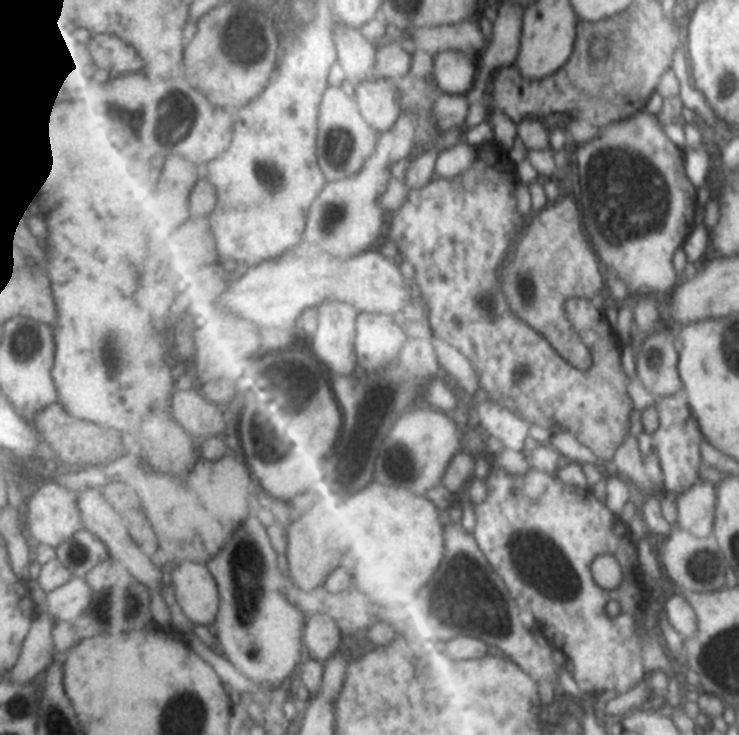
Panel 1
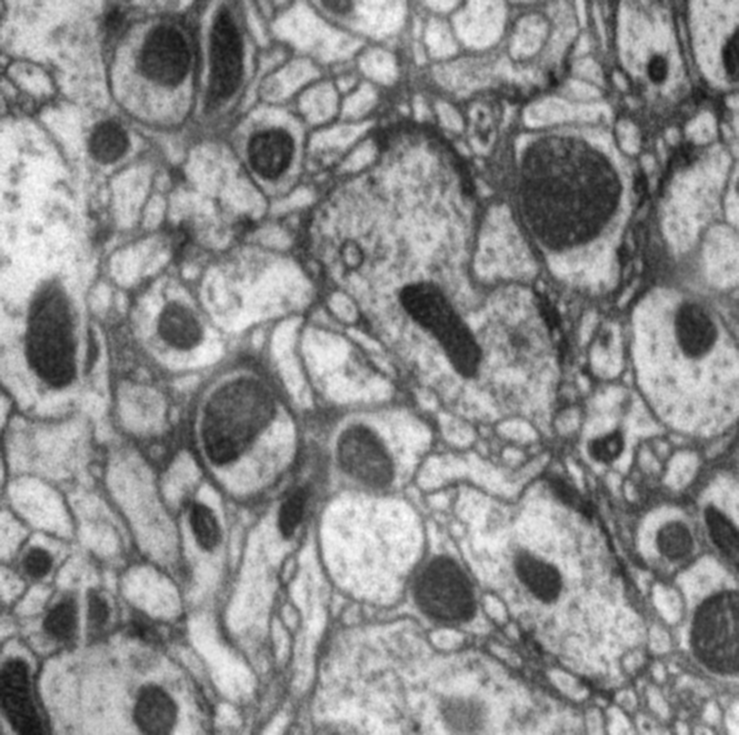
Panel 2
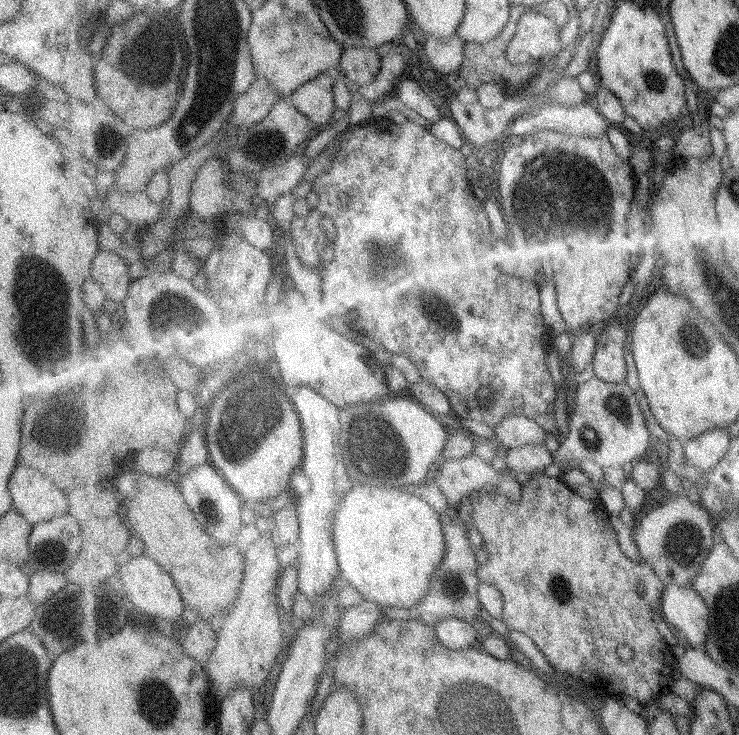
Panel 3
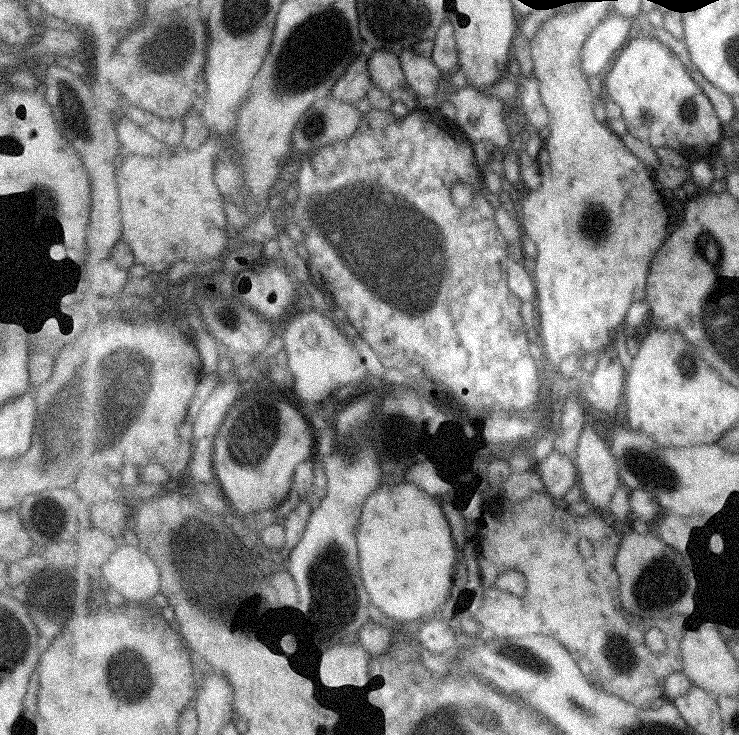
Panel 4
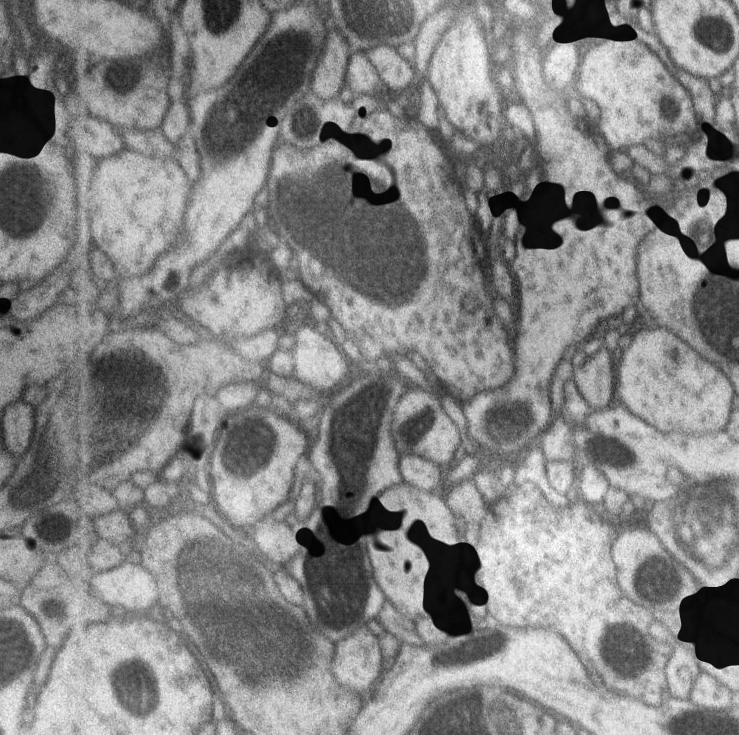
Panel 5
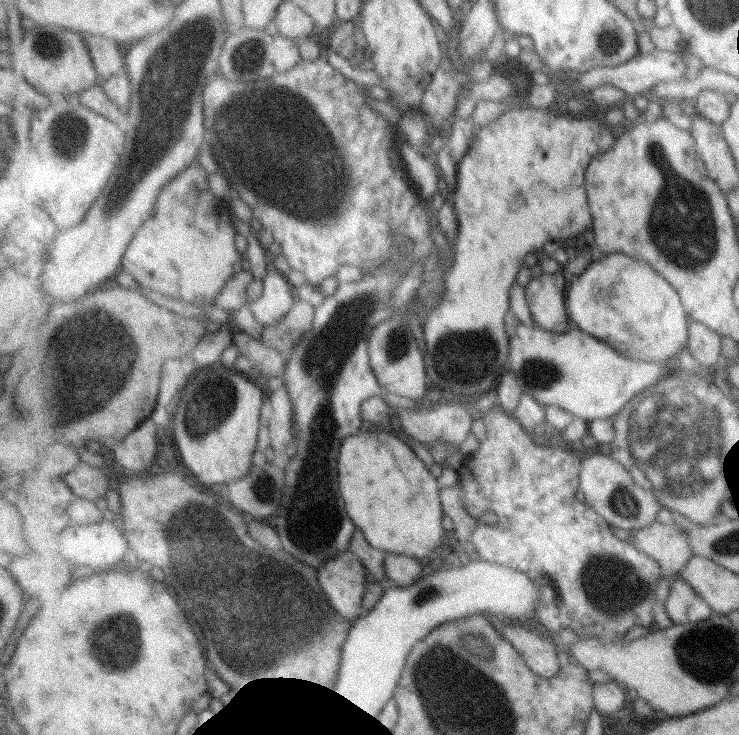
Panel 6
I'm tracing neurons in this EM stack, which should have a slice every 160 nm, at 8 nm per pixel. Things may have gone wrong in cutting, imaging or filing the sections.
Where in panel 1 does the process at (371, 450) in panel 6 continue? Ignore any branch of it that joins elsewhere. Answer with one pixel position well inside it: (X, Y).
(388, 541)

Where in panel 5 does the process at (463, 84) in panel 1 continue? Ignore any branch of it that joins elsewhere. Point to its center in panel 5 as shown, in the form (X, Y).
(363, 78)

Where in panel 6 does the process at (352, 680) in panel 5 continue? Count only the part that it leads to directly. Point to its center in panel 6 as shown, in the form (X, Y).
(344, 578)

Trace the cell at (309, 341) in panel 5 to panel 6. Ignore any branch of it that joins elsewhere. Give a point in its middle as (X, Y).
(277, 301)

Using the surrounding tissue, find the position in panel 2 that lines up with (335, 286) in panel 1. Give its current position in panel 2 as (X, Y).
(281, 294)

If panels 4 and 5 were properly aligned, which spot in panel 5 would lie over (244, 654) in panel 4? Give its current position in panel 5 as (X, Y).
(248, 661)

